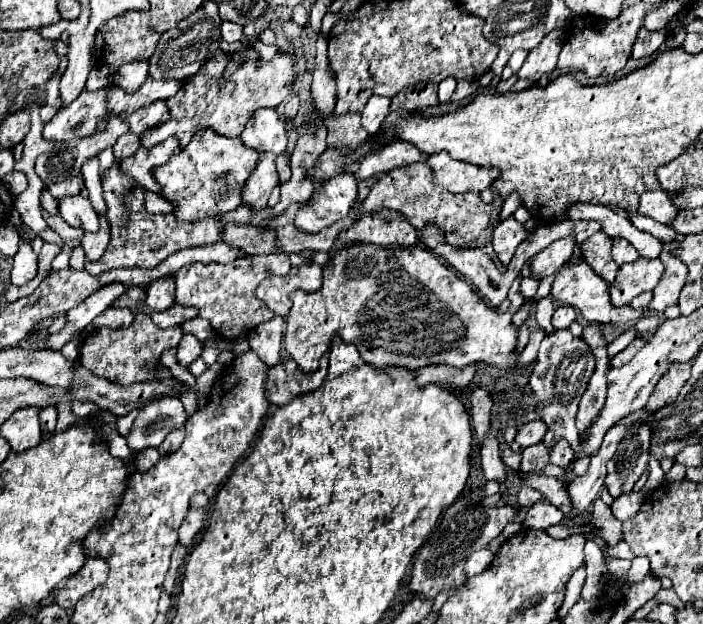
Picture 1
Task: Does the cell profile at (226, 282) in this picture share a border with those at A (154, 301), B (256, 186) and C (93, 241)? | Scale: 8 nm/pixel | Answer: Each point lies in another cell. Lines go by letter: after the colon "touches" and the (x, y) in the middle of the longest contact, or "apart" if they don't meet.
A: touches (175, 288)
B: apart
C: apart

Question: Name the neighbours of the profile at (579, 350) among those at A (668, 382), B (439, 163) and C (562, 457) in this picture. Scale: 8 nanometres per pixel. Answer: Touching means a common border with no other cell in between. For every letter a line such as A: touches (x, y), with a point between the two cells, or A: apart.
A: apart
B: apart
C: touches (566, 440)

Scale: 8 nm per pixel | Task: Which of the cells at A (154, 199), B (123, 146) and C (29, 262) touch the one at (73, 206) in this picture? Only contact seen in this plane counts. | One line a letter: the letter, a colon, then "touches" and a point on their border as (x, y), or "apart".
A: apart
B: apart
C: apart

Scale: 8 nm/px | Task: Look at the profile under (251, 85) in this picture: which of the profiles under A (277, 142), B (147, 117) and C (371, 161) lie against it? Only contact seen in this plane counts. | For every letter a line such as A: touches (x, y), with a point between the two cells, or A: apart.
A: touches (251, 114)
B: touches (163, 122)
C: apart

